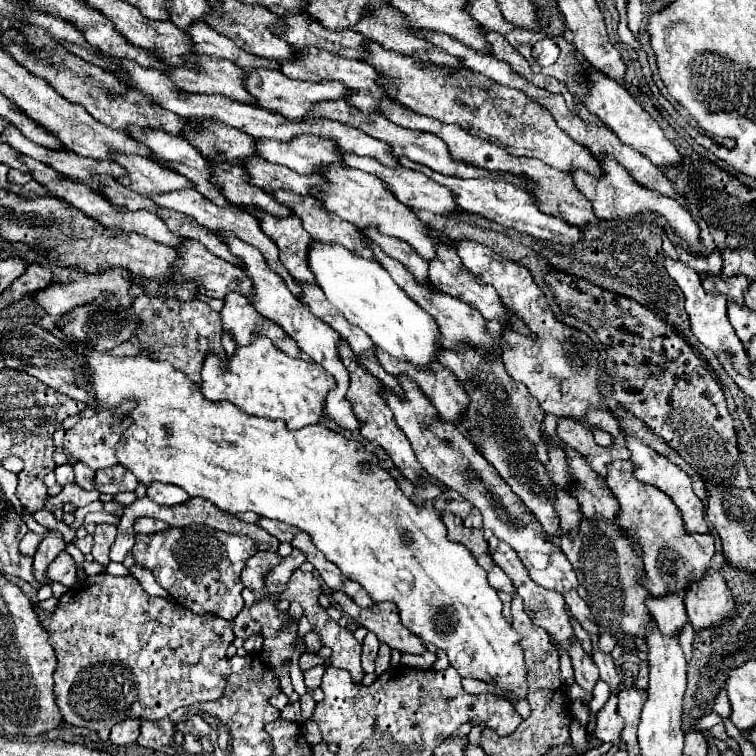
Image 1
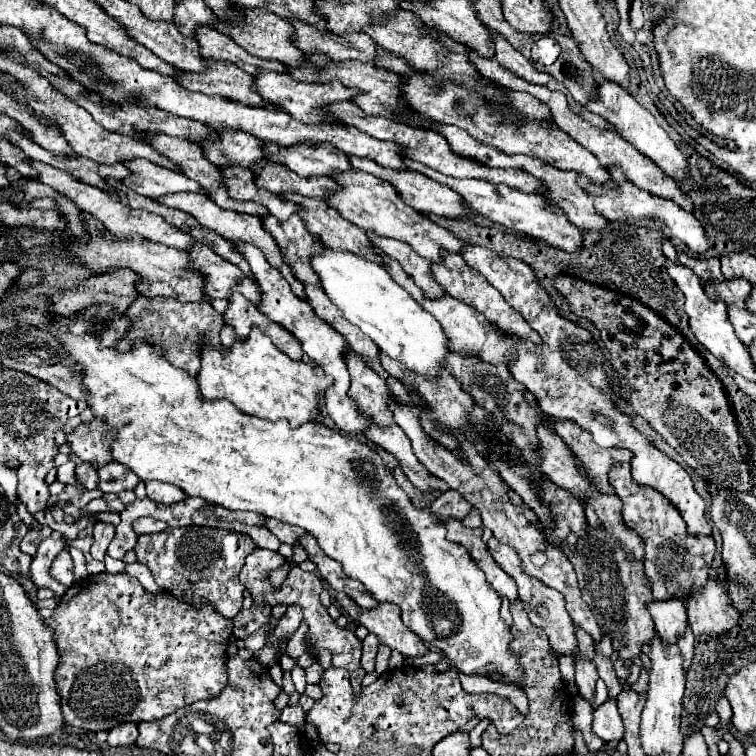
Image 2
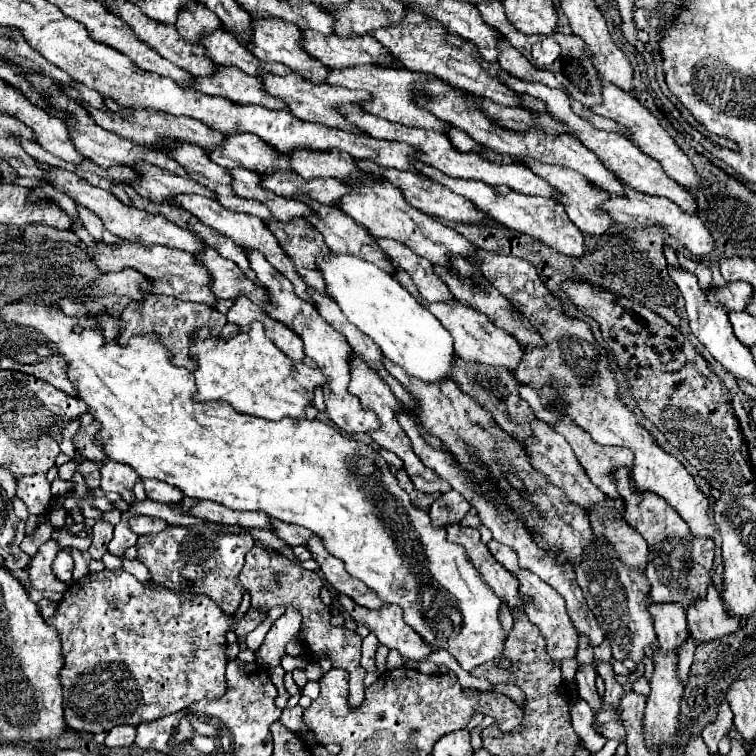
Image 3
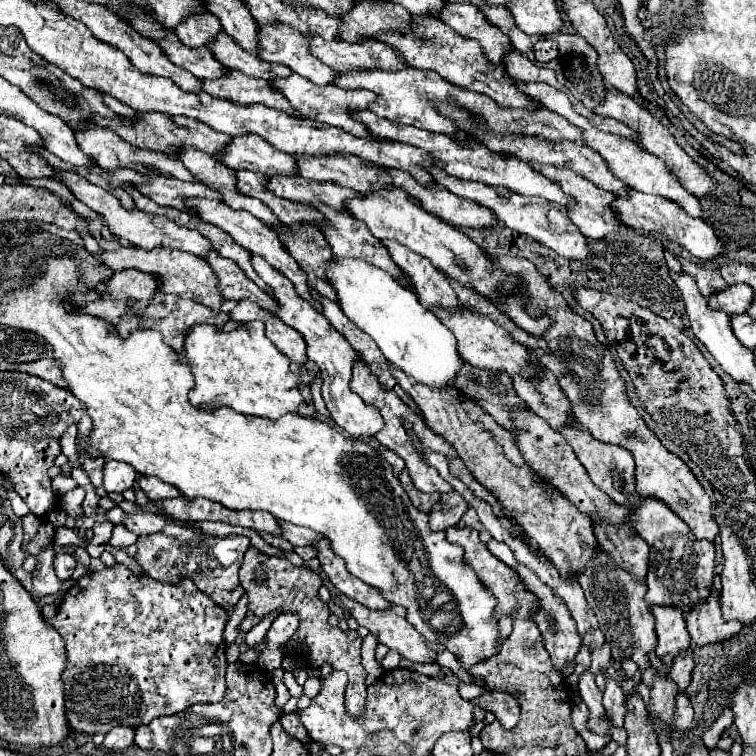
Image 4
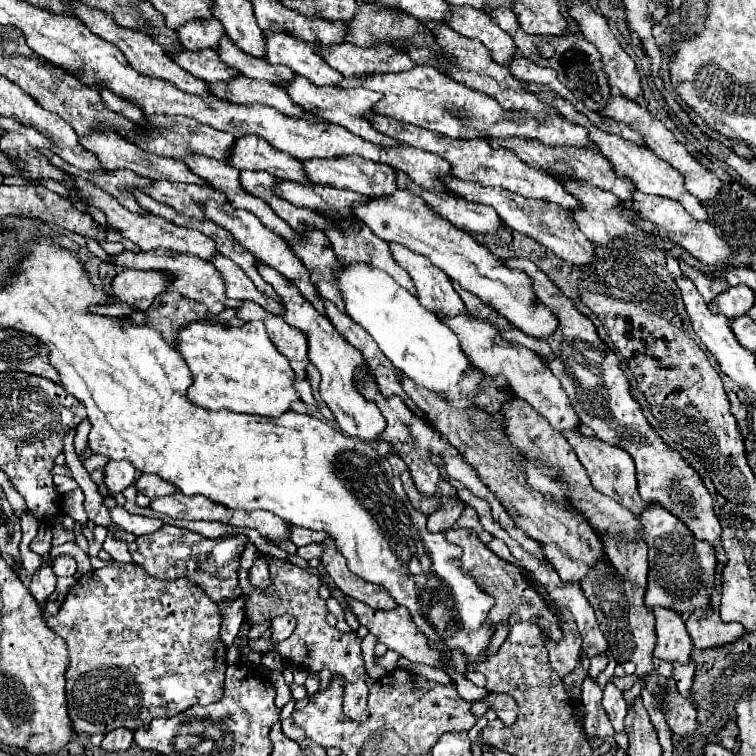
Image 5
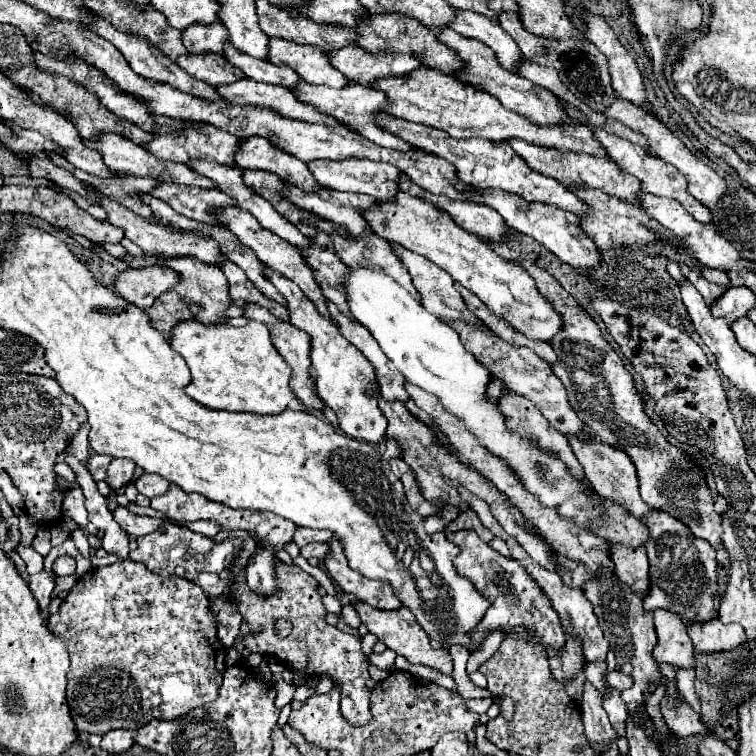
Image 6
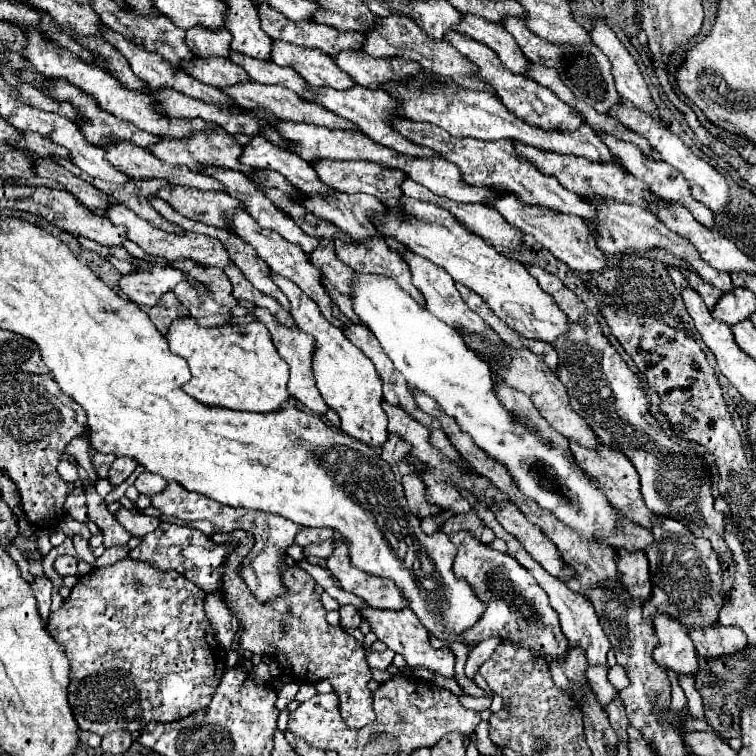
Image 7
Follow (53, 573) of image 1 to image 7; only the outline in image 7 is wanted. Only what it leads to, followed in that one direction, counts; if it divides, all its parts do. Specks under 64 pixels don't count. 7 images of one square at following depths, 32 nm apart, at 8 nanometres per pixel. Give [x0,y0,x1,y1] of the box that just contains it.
[54,556,78,576]

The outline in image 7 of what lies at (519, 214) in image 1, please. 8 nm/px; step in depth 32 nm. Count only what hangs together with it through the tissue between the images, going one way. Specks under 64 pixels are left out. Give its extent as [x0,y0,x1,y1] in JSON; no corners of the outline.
[490,194,606,272]

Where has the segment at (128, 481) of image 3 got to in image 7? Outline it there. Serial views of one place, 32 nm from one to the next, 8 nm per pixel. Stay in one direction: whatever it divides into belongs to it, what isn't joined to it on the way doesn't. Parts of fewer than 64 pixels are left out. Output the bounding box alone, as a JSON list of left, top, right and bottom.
[108,456,136,486]

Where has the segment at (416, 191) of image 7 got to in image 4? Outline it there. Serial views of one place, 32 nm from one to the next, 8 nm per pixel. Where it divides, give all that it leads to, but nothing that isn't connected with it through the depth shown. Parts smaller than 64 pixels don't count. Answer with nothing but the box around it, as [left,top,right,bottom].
[390,170,498,230]

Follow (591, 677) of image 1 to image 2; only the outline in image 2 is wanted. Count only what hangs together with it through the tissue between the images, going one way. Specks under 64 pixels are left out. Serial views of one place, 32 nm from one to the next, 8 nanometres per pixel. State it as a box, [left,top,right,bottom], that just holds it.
[576,660,598,704]

